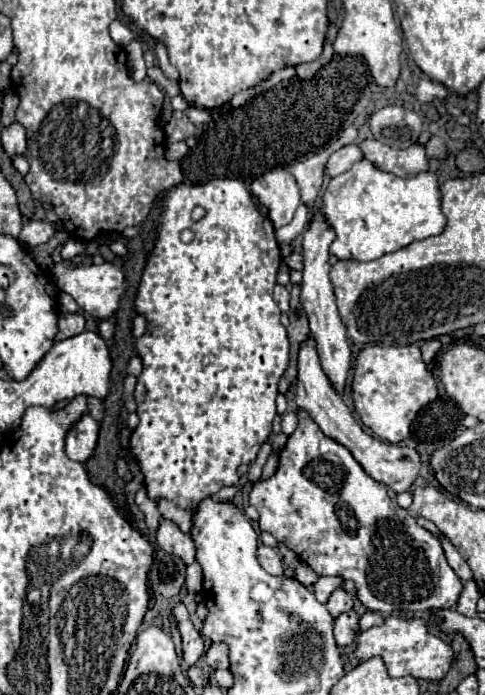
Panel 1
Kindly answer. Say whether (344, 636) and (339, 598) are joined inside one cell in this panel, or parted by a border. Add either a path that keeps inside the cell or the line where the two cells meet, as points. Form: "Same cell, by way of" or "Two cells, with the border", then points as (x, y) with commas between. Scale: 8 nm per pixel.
Two cells, with the border (334, 619), (340, 616), (340, 614), (345, 614), (346, 612), (350, 612), (350, 610), (353, 610)

